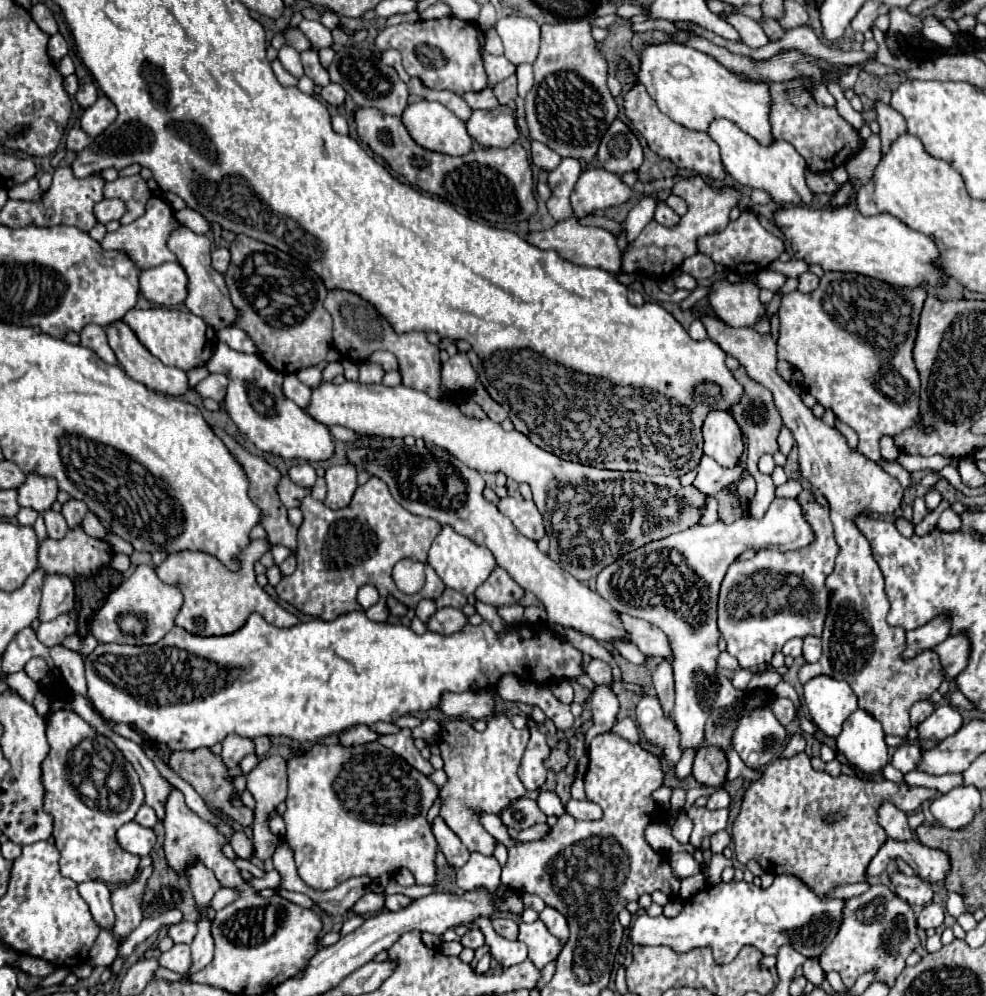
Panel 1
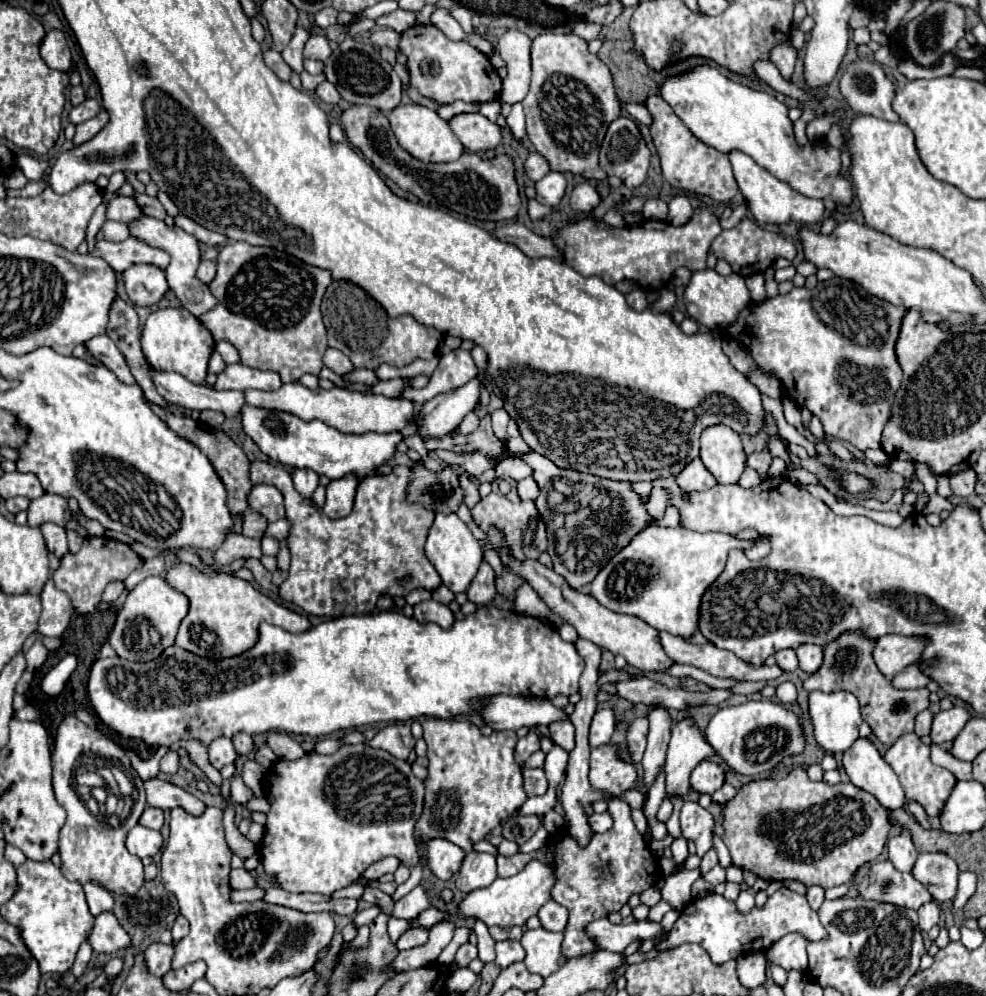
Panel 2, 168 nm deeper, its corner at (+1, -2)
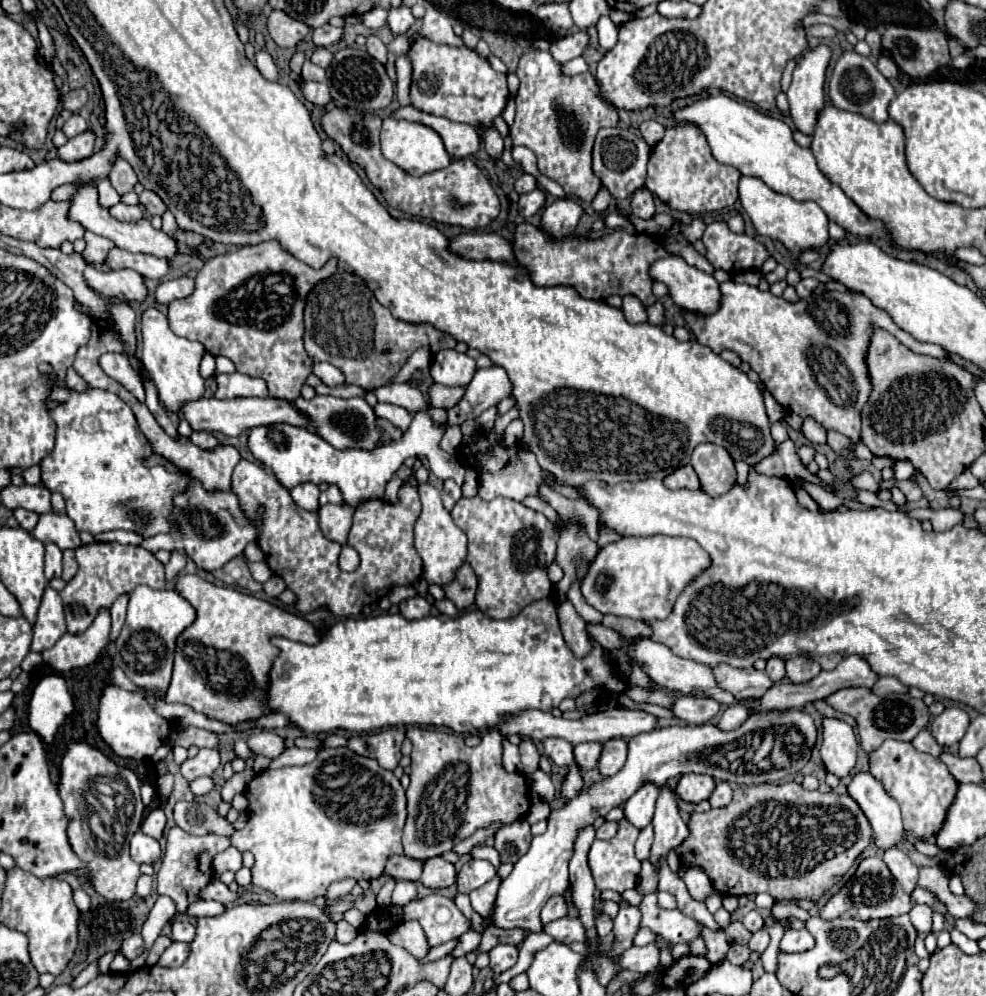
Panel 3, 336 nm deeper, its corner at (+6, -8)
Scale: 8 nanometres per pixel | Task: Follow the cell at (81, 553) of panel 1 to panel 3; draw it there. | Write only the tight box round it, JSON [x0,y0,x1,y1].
[60,542,164,632]

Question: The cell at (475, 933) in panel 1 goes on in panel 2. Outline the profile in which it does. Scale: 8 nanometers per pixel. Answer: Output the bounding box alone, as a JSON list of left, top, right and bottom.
[455,944,477,968]

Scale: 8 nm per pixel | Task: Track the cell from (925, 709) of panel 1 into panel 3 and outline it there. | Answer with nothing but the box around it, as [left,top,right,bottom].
[912,728,942,756]

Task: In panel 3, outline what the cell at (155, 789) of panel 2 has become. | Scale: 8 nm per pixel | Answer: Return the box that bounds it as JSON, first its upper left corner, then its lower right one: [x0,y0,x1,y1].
[174,802,234,836]

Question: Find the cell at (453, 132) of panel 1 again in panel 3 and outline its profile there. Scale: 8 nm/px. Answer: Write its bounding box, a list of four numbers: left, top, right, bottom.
[380,118,450,176]

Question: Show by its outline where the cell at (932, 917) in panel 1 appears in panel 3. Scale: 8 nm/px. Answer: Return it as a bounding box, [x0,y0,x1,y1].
[910,906,932,934]

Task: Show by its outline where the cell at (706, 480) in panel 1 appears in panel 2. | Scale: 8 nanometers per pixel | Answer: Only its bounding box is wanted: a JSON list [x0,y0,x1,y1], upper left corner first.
[675,458,717,492]

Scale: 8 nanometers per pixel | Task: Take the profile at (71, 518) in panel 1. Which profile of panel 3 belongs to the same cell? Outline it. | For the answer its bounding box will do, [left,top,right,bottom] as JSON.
[62,550,78,582]

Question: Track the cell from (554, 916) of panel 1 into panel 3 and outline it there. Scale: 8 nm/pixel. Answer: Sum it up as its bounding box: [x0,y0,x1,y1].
[542,896,566,924]

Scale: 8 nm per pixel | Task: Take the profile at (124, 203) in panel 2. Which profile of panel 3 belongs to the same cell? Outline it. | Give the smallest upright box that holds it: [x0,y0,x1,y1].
[110,204,144,222]

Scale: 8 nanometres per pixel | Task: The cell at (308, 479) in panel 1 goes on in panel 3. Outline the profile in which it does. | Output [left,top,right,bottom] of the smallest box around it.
[290,482,320,512]

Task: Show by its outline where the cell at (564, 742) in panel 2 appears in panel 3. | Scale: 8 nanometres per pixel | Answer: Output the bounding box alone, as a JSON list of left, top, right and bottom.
[544,738,574,766]

